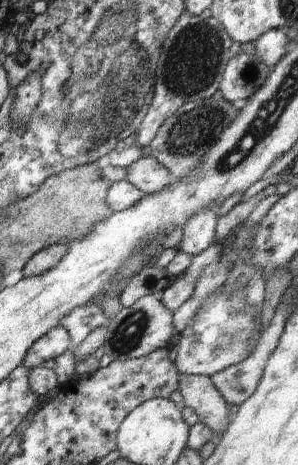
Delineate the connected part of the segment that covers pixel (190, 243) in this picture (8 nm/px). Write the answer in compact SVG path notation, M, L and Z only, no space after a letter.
M213 203L207 209L201 209L197 215L193 215L183 225L183 237L180 241L182 252L189 255L199 255L211 245L216 239L216 225L218 222L218 211L221 205Z

